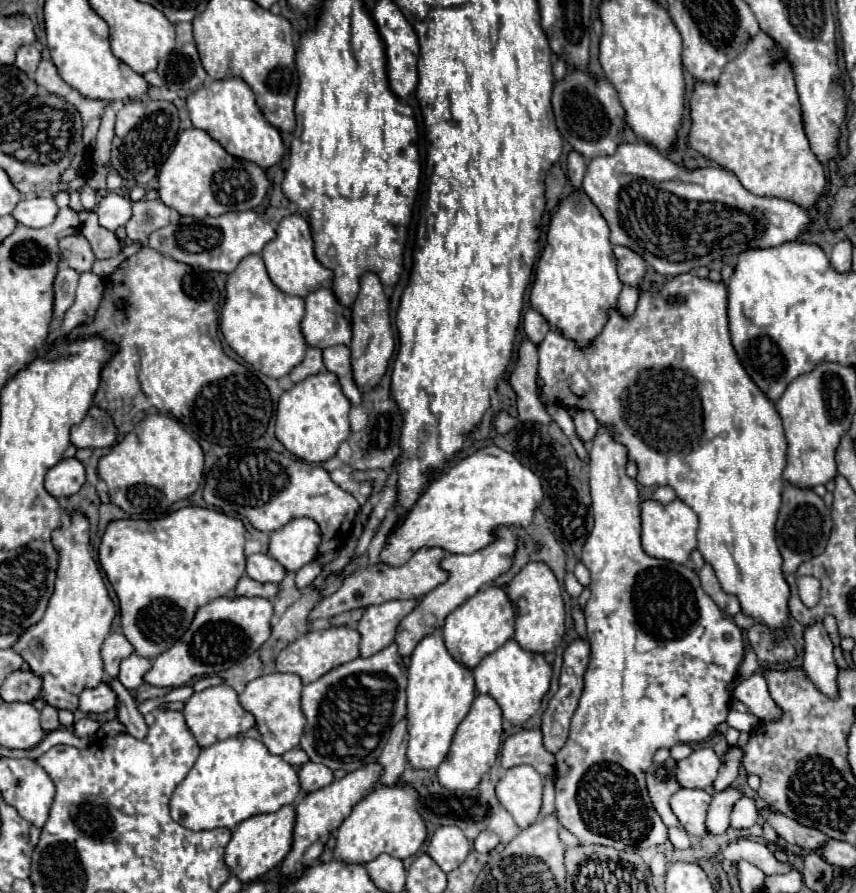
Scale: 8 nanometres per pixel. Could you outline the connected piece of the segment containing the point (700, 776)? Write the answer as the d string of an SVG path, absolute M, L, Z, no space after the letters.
M710 747L696 749L690 757L678 761L676 779L688 789L706 789L714 783L718 769L722 767L722 757L718 757Z

